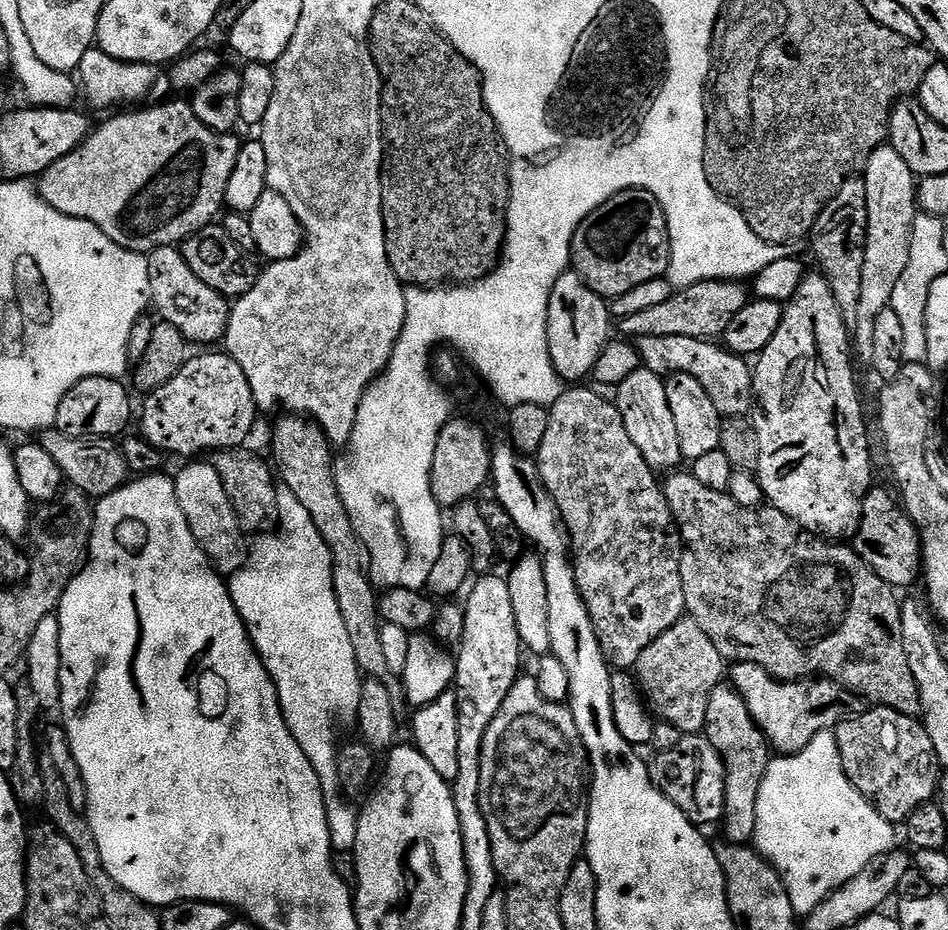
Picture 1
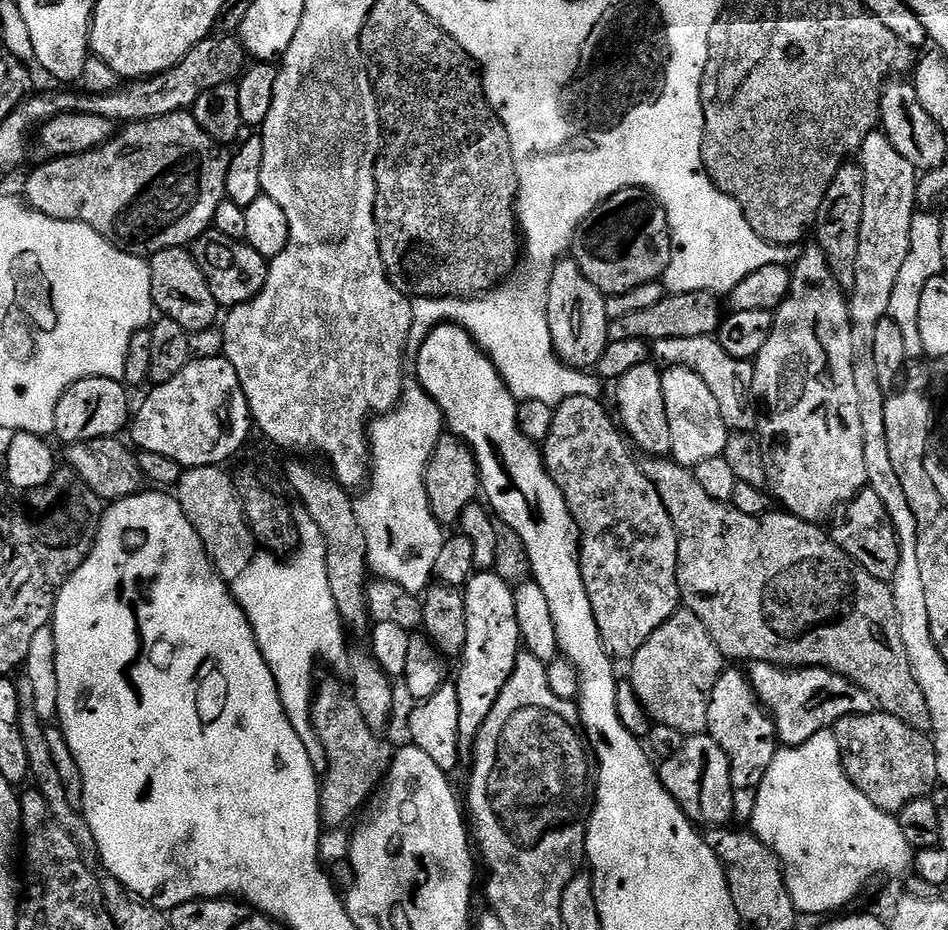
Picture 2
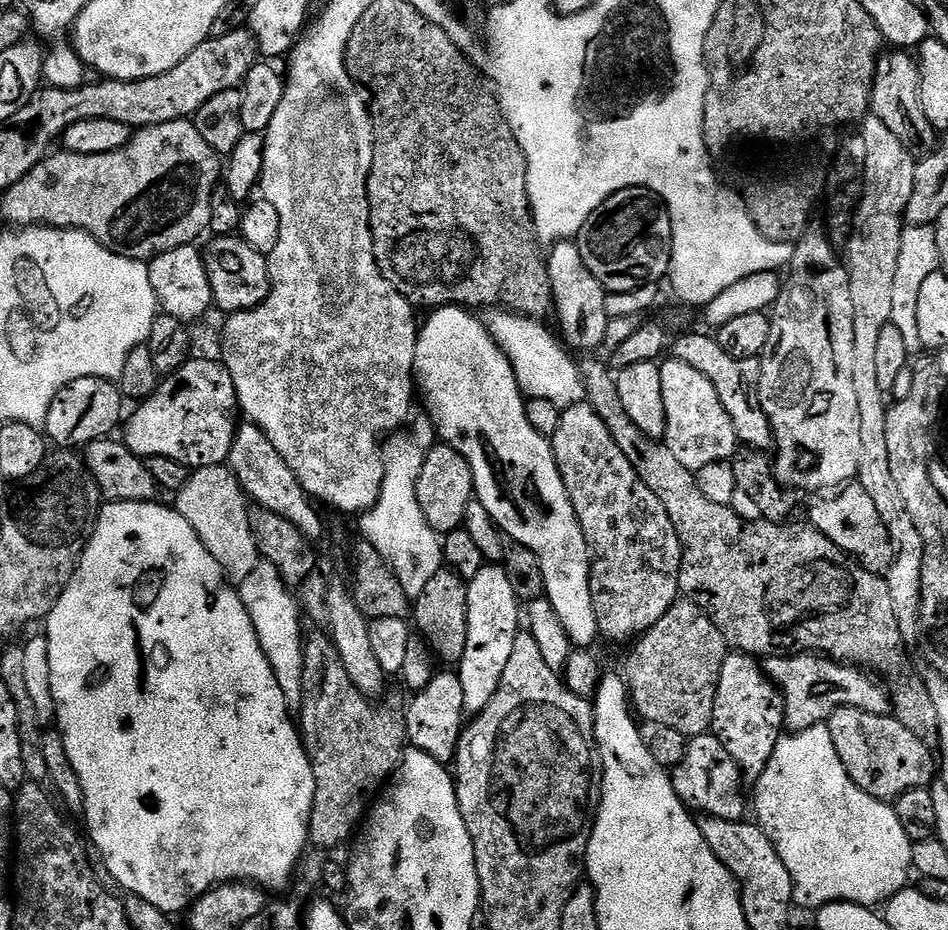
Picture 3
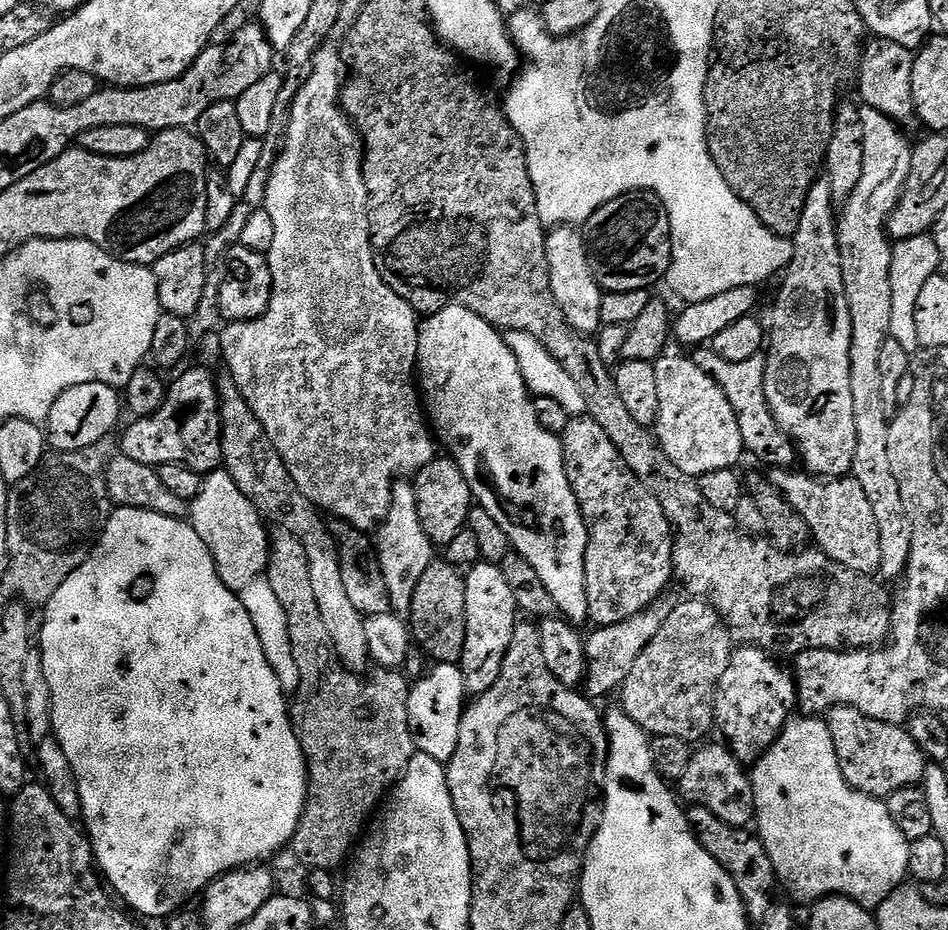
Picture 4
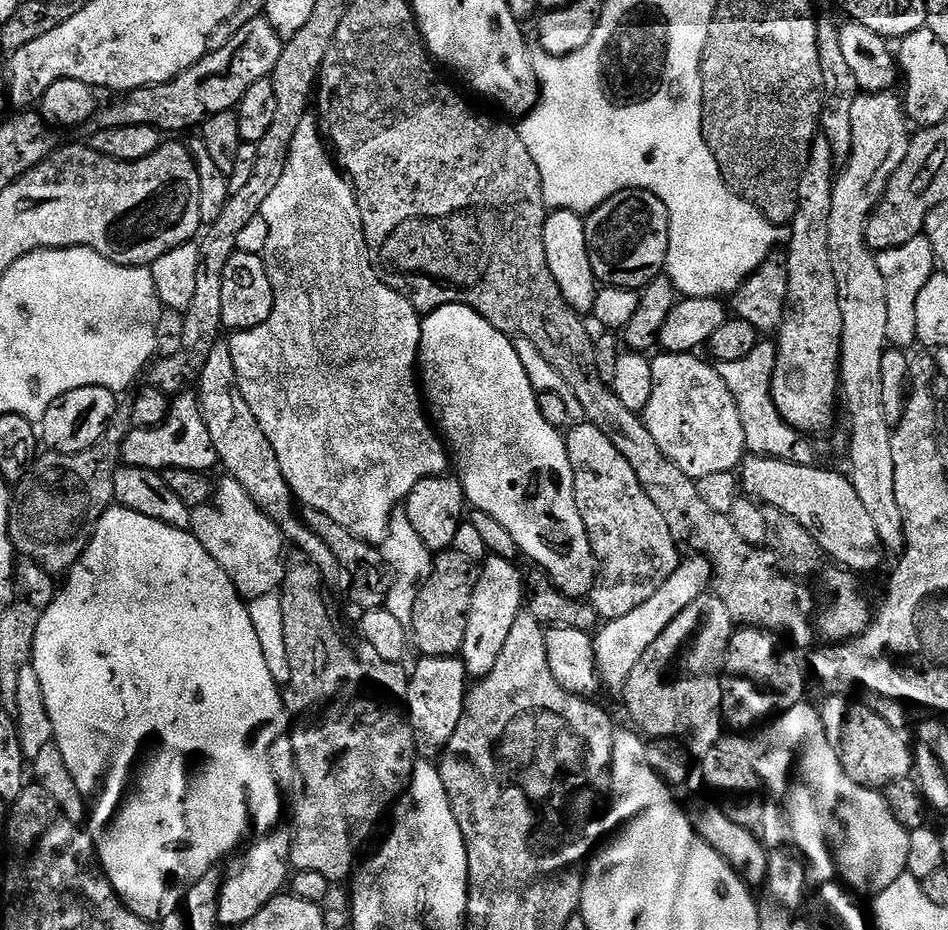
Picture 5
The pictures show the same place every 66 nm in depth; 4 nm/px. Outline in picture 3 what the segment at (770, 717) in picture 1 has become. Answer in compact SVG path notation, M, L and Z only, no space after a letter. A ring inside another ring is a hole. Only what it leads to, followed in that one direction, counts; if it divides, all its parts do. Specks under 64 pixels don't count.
M819 654L770 656L763 661L762 667L784 695L784 722L789 733L810 730L810 726L823 724L839 708L861 708L879 716L887 716L893 711L883 683L877 682L867 671L842 664L839 660L830 660Z

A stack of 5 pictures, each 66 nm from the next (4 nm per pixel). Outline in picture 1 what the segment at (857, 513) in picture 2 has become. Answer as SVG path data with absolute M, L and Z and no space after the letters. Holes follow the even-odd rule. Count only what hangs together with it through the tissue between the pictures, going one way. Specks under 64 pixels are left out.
M879 486L869 488L850 547L858 553L862 562L866 562L866 566L870 566L870 570L874 570L874 574L878 574L878 578L891 584L893 589L901 590L910 587L921 575L920 534L901 501L893 493L892 496Z

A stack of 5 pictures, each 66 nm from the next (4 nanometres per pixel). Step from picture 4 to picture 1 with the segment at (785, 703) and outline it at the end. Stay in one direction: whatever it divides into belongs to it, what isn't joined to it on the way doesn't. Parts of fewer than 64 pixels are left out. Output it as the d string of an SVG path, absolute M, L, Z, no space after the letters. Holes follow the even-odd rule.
M721 682L714 690L714 694L710 694L710 706L706 706L703 735L708 737L708 741L724 763L726 806L722 821L723 839L729 844L748 844L758 822L758 790L768 769L770 745L762 730L754 722L746 702L731 683Z

